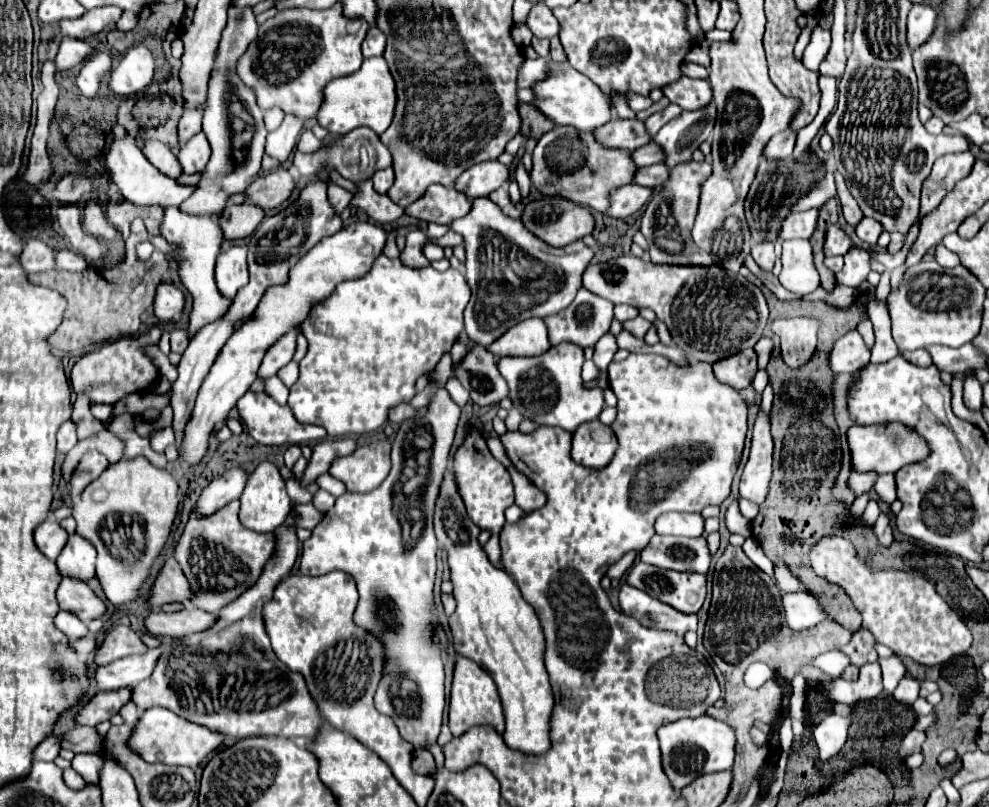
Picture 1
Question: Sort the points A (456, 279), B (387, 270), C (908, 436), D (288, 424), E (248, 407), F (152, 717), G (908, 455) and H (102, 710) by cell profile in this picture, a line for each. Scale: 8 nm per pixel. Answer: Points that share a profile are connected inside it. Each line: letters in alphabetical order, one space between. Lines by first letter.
A B
C G
D E
F
H

